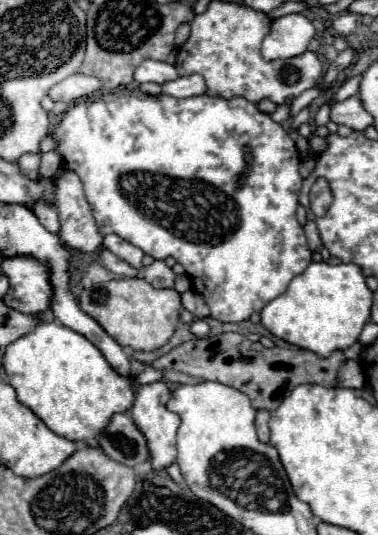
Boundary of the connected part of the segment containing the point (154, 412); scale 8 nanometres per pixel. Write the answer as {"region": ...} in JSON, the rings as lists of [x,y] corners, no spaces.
{"region":[[[164,382],[144,384],[136,392],[134,406],[132,406],[132,420],[136,422],[138,430],[148,438],[148,452],[150,452],[150,466],[152,470],[166,470],[170,464],[176,462],[176,430],[180,426],[180,418],[174,412],[166,410],[166,402],[170,398],[170,390]]]}

